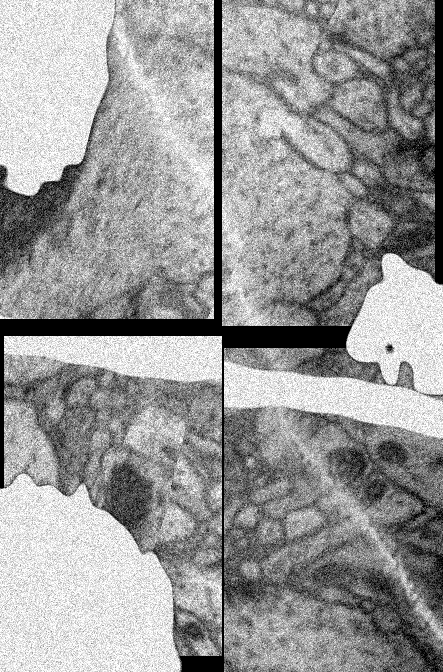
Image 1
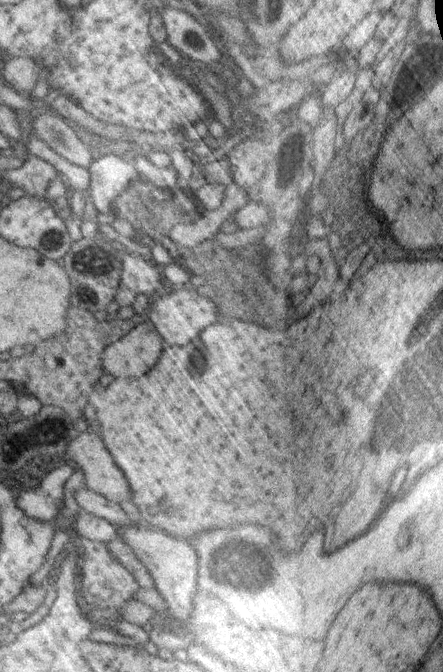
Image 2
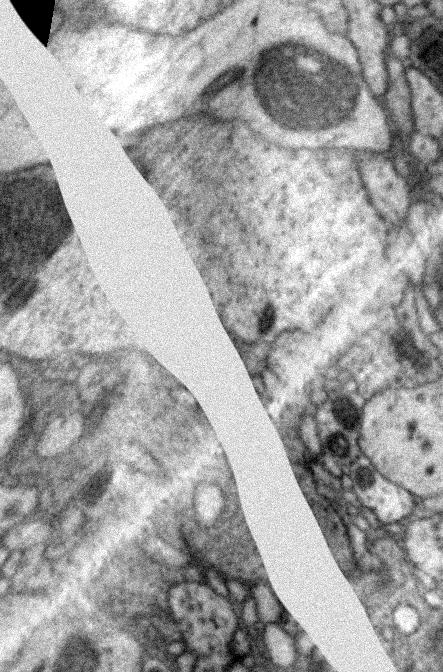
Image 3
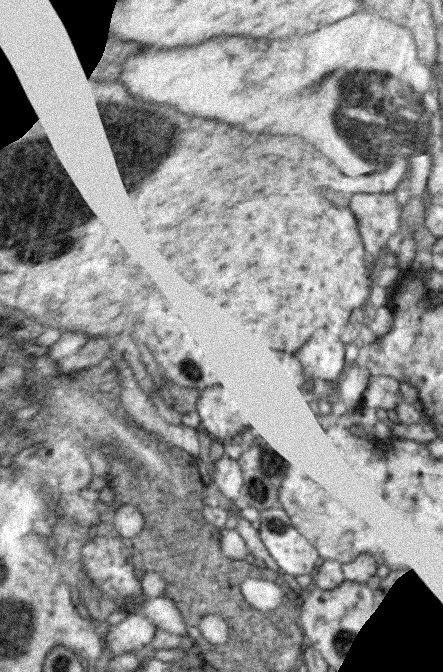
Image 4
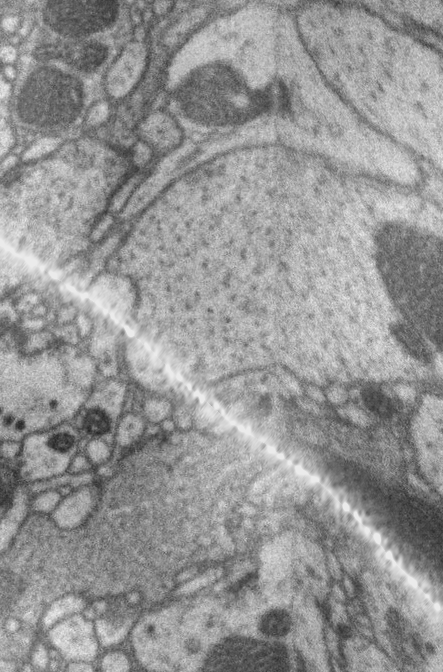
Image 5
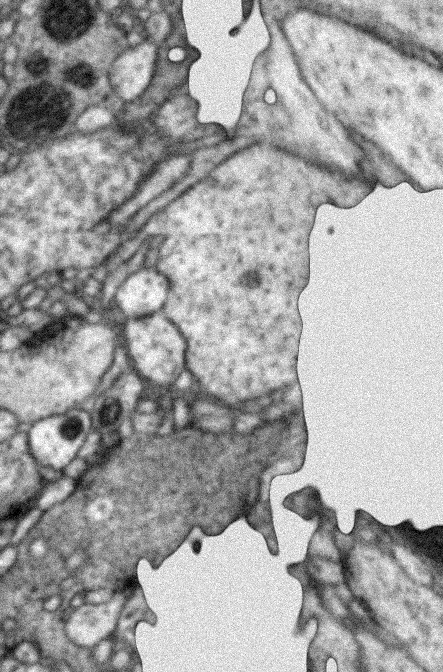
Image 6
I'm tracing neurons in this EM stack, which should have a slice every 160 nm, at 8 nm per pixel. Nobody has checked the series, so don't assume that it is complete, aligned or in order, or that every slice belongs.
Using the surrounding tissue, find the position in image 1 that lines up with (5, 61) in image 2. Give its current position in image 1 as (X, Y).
(409, 642)

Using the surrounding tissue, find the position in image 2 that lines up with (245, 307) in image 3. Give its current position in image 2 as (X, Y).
(232, 340)

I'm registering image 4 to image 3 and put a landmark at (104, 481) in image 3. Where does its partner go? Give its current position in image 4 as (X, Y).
(36, 451)

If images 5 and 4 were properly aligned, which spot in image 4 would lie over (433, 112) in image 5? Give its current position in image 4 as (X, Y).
(190, 17)

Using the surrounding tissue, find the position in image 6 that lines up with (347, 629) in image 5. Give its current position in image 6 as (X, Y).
(356, 621)

